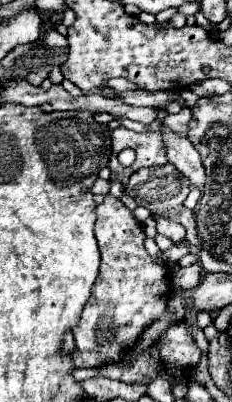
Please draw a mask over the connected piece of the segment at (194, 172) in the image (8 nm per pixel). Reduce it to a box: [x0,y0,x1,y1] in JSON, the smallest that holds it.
[160,126,206,190]

